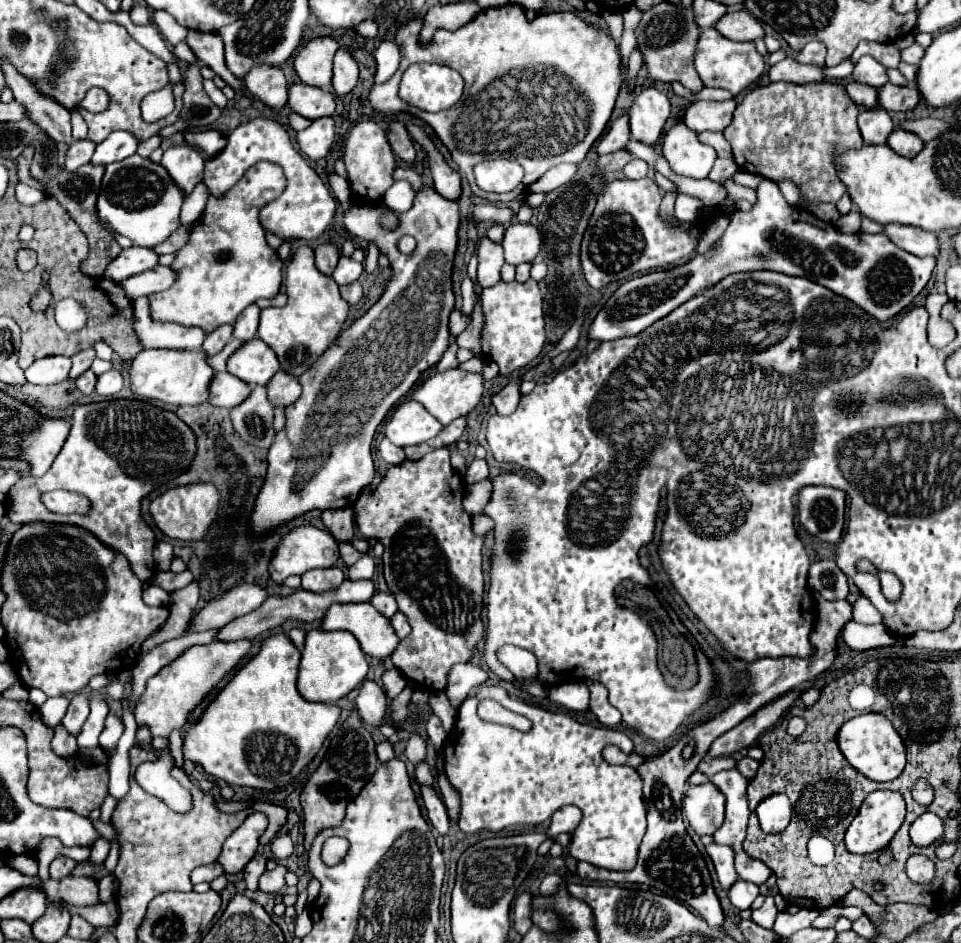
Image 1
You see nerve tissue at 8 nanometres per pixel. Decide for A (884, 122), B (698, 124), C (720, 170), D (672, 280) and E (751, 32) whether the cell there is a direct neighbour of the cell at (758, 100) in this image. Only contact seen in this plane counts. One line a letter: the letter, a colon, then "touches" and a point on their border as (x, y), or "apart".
A: touches (859, 129)
B: touches (732, 116)
C: touches (735, 163)
D: touches (772, 180)
E: apart

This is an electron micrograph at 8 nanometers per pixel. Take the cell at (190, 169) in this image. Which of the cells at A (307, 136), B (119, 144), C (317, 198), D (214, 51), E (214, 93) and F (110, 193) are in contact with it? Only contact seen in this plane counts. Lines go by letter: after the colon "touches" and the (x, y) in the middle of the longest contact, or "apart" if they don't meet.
A: apart
B: apart
C: touches (203, 171)
D: apart
E: apart
F: touches (172, 180)

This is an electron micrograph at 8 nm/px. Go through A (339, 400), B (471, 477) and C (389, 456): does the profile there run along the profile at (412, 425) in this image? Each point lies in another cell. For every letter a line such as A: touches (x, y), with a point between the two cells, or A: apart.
A: touches (389, 413)
B: apart
C: touches (392, 442)

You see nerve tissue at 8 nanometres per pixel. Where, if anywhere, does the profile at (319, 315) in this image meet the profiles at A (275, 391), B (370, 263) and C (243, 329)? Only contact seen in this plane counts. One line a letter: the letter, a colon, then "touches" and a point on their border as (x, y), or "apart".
A: touches (288, 373)
B: apart
C: touches (258, 323)

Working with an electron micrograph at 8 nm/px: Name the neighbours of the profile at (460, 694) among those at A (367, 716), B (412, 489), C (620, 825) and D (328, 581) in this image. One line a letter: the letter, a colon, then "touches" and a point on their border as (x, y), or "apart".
A: apart
B: touches (449, 669)
C: touches (469, 695)
D: apart

